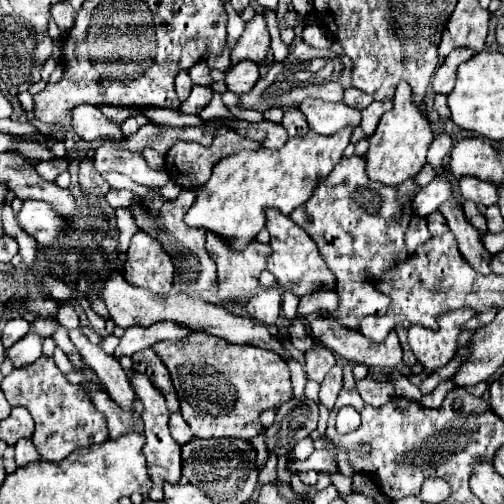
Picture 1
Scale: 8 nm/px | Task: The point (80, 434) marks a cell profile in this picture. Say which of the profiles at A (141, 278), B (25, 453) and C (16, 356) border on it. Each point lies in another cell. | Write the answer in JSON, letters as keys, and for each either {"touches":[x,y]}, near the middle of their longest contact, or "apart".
{"A":"apart","B":{"touches":[36,447]},"C":{"touches":[29,364]}}

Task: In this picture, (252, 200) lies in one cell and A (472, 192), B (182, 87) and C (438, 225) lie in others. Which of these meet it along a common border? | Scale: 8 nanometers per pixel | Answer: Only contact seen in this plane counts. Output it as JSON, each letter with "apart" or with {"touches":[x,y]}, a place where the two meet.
{"A":"apart","B":"apart","C":"apart"}

